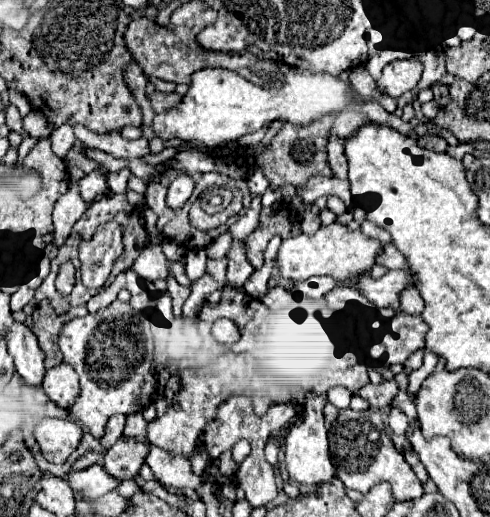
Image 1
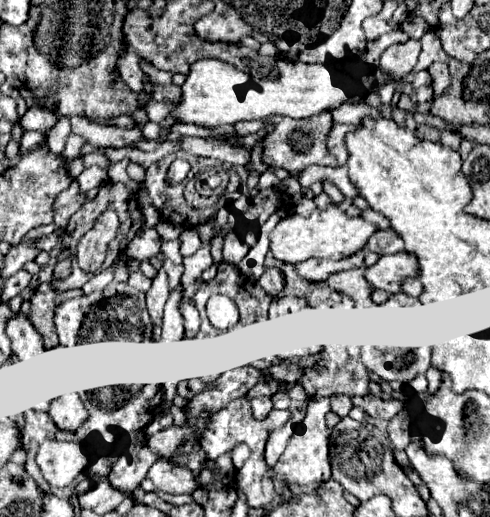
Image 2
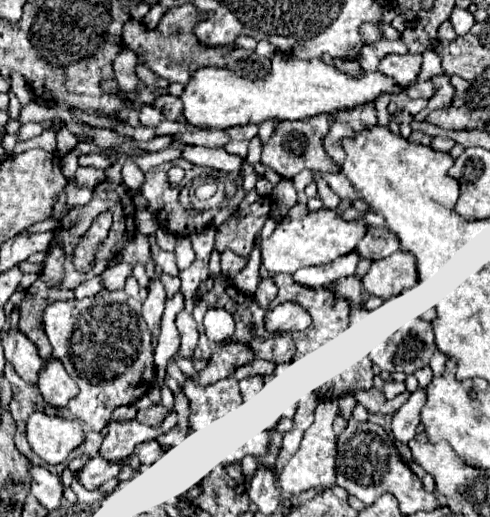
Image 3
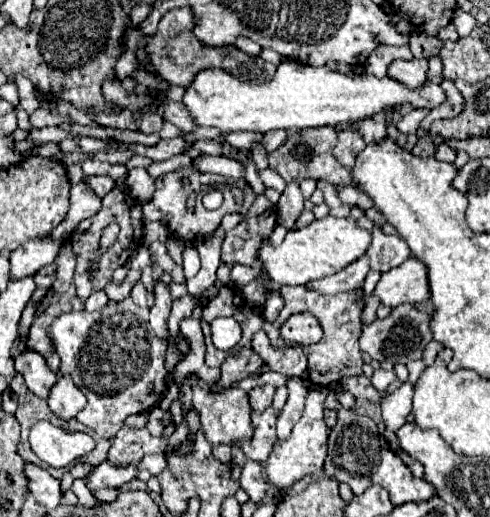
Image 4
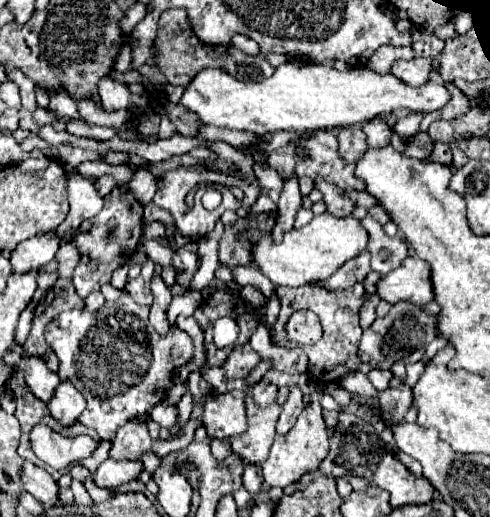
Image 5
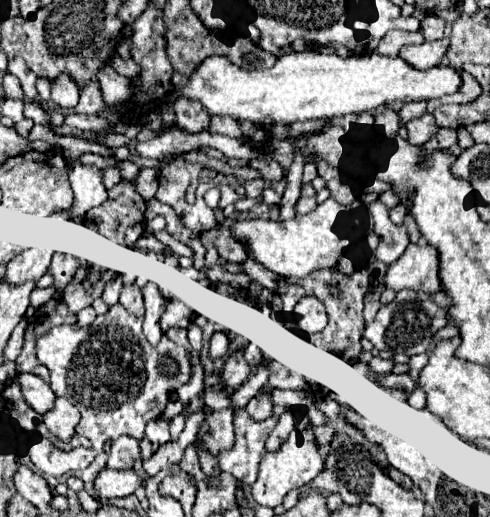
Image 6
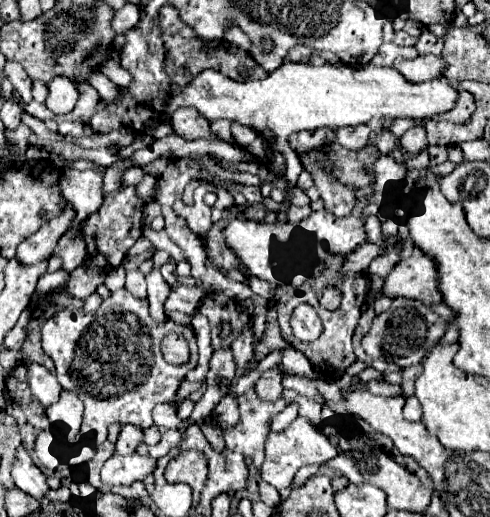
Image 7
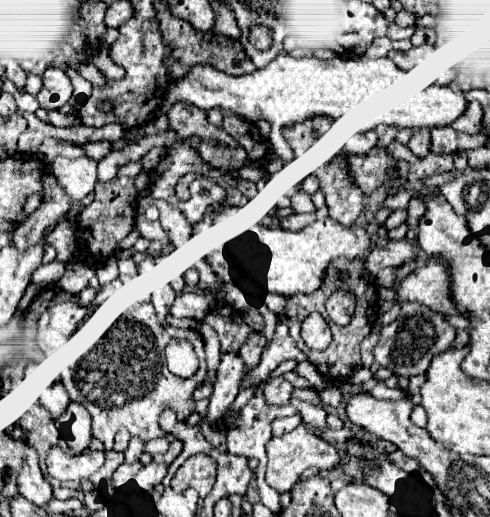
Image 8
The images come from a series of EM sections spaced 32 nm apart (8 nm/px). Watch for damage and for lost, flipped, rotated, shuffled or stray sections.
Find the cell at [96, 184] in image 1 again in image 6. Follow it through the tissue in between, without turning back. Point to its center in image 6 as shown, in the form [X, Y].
[112, 176]

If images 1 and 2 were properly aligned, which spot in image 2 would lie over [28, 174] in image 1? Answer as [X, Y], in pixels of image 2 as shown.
[27, 171]

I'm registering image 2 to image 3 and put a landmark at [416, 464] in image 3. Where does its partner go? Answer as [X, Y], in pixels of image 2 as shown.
[411, 471]

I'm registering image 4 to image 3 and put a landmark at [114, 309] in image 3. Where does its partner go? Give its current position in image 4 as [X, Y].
[123, 319]

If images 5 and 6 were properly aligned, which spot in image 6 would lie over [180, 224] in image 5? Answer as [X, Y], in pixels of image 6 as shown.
[181, 221]

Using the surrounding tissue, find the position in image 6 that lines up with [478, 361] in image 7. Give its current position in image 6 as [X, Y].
[482, 352]

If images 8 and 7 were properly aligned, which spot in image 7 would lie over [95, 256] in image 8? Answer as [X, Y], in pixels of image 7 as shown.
[102, 264]

